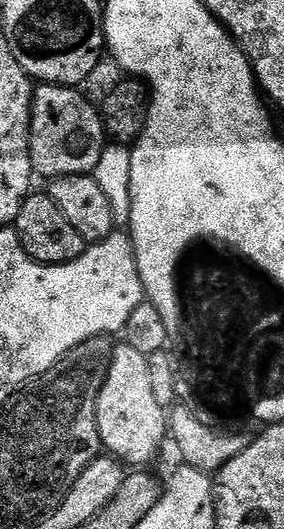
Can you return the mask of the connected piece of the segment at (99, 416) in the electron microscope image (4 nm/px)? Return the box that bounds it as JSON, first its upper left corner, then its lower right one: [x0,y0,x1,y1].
[95,342,169,466]

